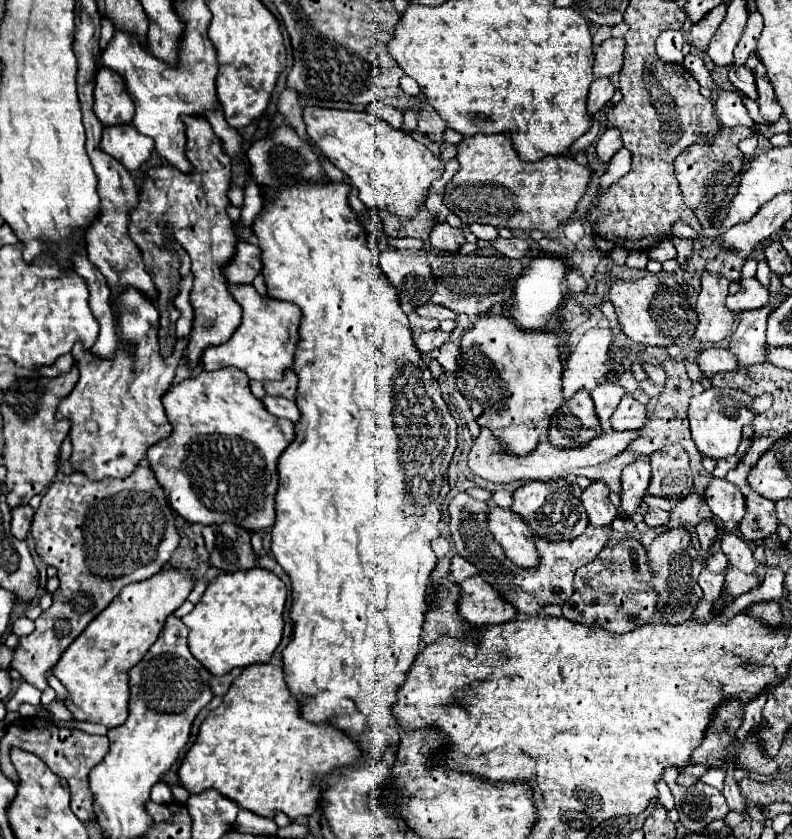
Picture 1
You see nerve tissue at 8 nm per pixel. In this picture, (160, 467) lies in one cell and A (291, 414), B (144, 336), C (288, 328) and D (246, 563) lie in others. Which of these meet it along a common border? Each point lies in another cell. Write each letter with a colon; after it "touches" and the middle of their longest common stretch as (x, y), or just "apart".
A: touches (275, 415)
B: touches (167, 419)
C: touches (226, 367)
D: touches (228, 522)

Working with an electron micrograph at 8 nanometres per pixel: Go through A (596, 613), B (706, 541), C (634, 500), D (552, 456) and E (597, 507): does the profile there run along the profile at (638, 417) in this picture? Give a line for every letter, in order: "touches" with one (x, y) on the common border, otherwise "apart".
A: apart
B: apart
C: apart
D: touches (625, 430)
E: apart

